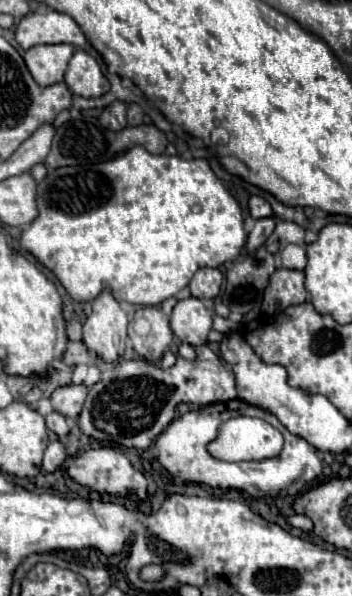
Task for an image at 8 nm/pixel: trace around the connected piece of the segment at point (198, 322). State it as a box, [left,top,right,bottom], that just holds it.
[169,297,211,345]

